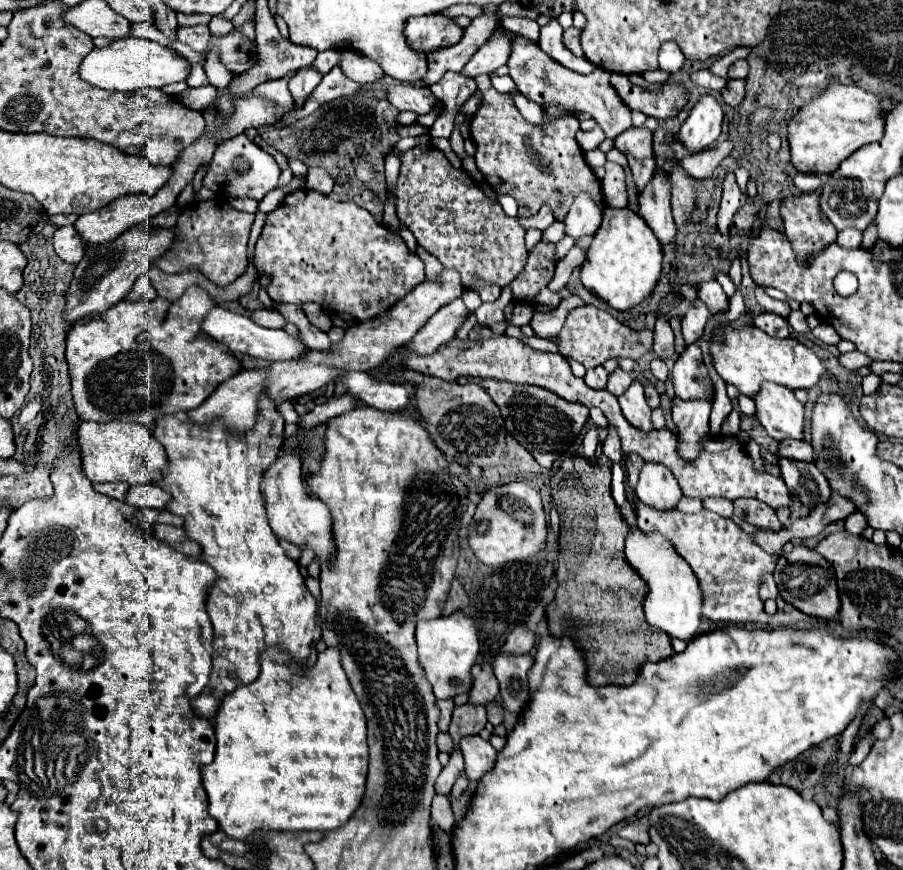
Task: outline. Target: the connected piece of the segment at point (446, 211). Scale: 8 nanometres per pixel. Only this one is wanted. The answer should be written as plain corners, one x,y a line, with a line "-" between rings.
432,144
416,146
402,154
402,168
394,194
396,194
396,208
400,222
412,230
418,244
424,246
430,254
434,254
442,262
442,266
456,268
462,278
470,278
470,274
478,270
478,276
482,276
492,284
500,284
500,288
504,288
524,268
528,256
524,244
526,228
522,228
518,218
506,216
502,206
490,200
466,170
454,168
448,162
448,158

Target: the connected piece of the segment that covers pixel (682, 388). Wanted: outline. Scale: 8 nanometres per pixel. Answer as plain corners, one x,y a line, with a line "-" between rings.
696,344
686,346
686,350
678,356
672,368
672,382
676,396
682,400
702,398
712,386
712,380
708,378
706,366
702,362
702,352

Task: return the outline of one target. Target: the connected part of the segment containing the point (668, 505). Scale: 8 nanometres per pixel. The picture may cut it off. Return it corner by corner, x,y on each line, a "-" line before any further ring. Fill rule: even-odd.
646,462
640,472
636,496
650,508
674,510
682,498
682,490
668,468
664,468
662,464

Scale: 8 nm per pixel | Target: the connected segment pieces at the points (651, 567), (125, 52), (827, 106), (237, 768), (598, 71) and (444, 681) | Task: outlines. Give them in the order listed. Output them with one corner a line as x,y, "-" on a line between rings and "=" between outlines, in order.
634,524
626,538
626,558
630,566
634,566
636,572
640,572
642,580
648,584
646,606
644,606
648,624
660,628
670,638
678,638
684,642
692,640
698,634
704,598
698,578
694,576
688,562
676,554
676,550
666,538
658,534
644,534
=
122,38
104,48
94,48
80,64
80,78
90,86
102,90
132,92
140,88
162,88
172,82
186,80
190,66
184,58
178,58
166,46
160,46
148,38
=
830,84
818,98
802,106
788,126
790,158
802,174
832,174
840,162
852,156
864,144
880,140
884,134
884,110
880,98
844,84
=
266,648
262,652
260,660
260,676
254,680
254,684
238,686
232,694
228,694
222,700
222,706
218,710
216,718
216,738
218,748
214,754
214,760
210,764
202,766
202,782
208,794
208,814
218,820
220,830
224,830
230,838
246,838
254,830
320,830
328,832
334,828
340,828
348,822
348,818
358,810
358,804
364,796
366,786
366,774
368,774
368,744
366,744
366,718
362,712
362,706
358,704
358,698
354,696
354,690
350,688
350,682
342,670
340,664
340,652
336,648
326,648
318,654
318,662
312,670
306,672
294,672
302,670
290,664
290,656
278,648
=
530,42
530,48
526,48
526,62
522,62
518,70
512,70
512,80
530,102
536,102
542,108
558,106
570,112
590,114
596,120
596,124
606,132
606,138
610,140
632,126
630,108
622,104
622,98
610,84
610,72
604,72
602,68
594,68
592,74
584,76
574,70
568,70
562,64
554,62
550,56
546,56
536,42
=
462,612
450,616
440,616
436,620
416,624
416,642
418,642
418,660
426,672
426,678
438,700
448,700
458,694
464,694
472,686
472,666
476,664
480,642
472,618

